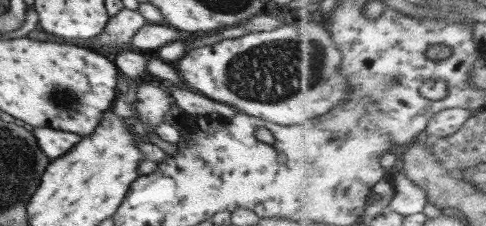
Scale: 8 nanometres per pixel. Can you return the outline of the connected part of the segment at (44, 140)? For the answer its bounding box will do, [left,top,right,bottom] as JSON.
[32,127,81,160]

